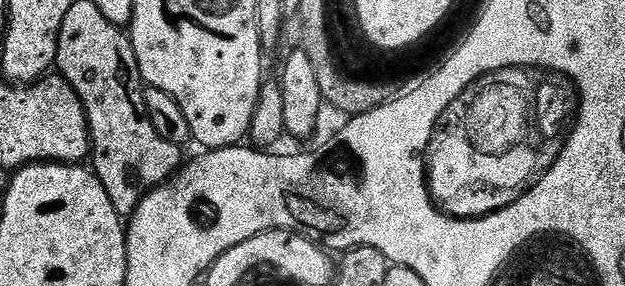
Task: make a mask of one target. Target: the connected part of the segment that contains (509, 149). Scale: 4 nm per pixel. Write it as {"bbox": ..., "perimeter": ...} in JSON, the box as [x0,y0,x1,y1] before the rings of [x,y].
{"bbox":[426,67,576,219],"perimeter":[[[505,67],[499,71],[490,71],[484,77],[480,77],[472,85],[468,85],[468,89],[464,89],[464,93],[460,93],[460,97],[456,97],[452,105],[448,105],[446,112],[438,118],[438,124],[434,130],[434,136],[430,138],[430,149],[426,156],[430,197],[445,214],[455,219],[479,219],[496,213],[515,203],[558,160],[562,146],[566,143],[566,136],[570,134],[570,128],[576,118],[576,95],[573,90],[565,91],[557,81],[559,82],[557,78],[552,77],[551,72],[545,69]]]}

